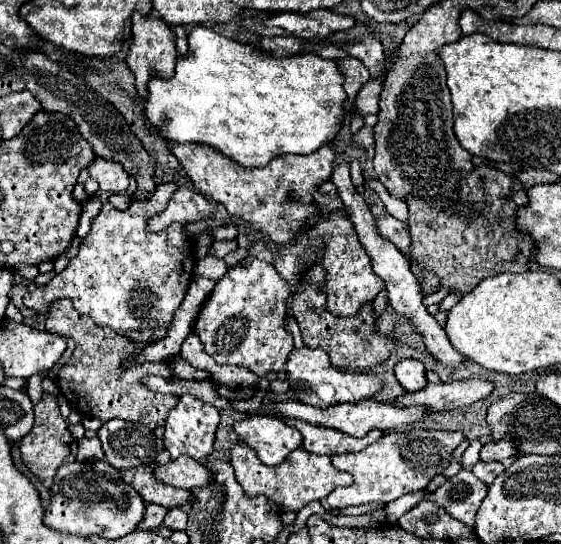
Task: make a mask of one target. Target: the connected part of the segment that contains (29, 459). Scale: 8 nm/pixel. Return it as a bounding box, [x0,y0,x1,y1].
[20,392,78,488]

